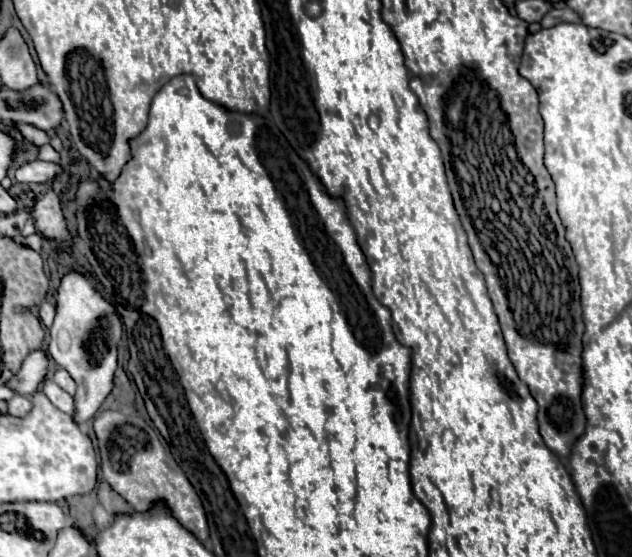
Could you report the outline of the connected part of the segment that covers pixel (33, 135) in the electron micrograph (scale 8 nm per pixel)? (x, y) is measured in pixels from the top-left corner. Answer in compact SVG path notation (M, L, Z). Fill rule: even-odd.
M18 124L18 130L20 130L20 134L22 134L24 140L32 142L32 144L38 146L38 148L50 142L50 136L48 136L44 130L36 128L36 126L30 126L30 124Z

